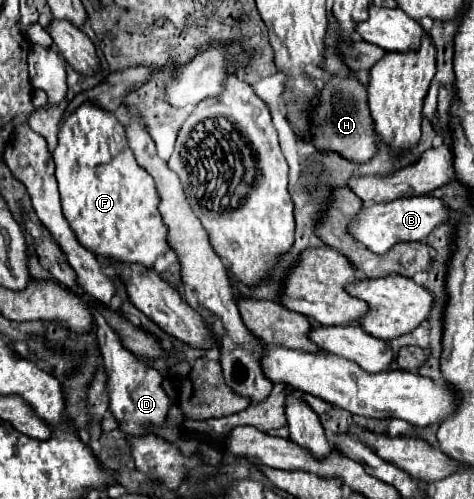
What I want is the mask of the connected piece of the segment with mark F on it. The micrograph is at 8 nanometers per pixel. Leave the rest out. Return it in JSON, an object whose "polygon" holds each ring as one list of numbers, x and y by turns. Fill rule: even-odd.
{"polygon":[[83,103,77,111,73,111,59,129,59,145,53,153,53,161,63,215,73,229,77,241,95,257,127,265,137,263,149,269,159,257,163,257,171,249,167,241,167,225,163,223,163,217,159,213,161,199,157,197,153,177,149,177,149,173,139,167,133,151,127,145,123,125,115,117,111,117,109,111,103,111,93,103]]}

